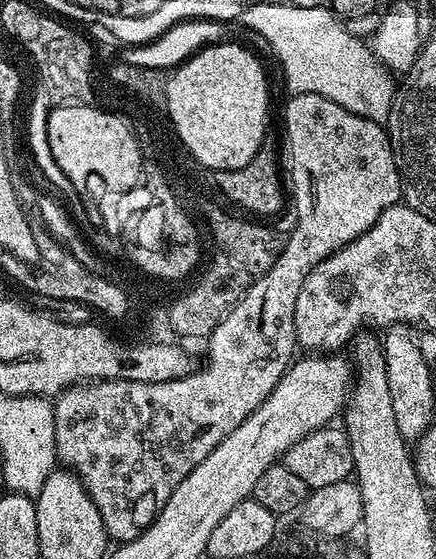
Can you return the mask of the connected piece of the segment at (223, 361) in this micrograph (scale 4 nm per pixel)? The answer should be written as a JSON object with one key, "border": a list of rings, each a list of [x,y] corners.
{"border":[[[319,94],[290,95],[287,100],[289,100],[285,104],[285,140],[289,143],[287,180],[288,183],[289,180],[293,183],[291,204],[297,207],[297,221],[294,222],[293,229],[290,232],[288,230],[285,248],[279,254],[275,264],[250,283],[247,291],[241,296],[241,300],[221,319],[219,326],[215,326],[213,333],[208,336],[209,364],[203,365],[202,368],[200,365],[189,376],[184,376],[178,380],[168,380],[167,382],[99,380],[84,384],[72,384],[71,387],[65,389],[52,401],[53,413],[55,414],[57,459],[70,472],[77,473],[77,477],[87,490],[91,502],[95,502],[95,506],[103,518],[103,526],[107,530],[110,541],[124,542],[133,540],[139,534],[143,534],[146,528],[152,524],[153,519],[163,510],[163,506],[167,502],[167,498],[171,498],[175,486],[179,486],[179,482],[183,482],[183,478],[187,478],[187,474],[191,474],[191,470],[195,470],[195,466],[199,462],[203,462],[203,458],[207,458],[207,454],[211,454],[211,450],[215,450],[215,446],[219,446],[219,442],[223,442],[223,438],[227,438],[227,434],[231,434],[231,430],[235,430],[241,425],[268,398],[271,390],[275,390],[275,386],[280,382],[281,376],[289,369],[289,365],[295,359],[293,351],[298,351],[299,348],[295,338],[295,298],[299,298],[299,290],[307,278],[307,274],[311,274],[311,270],[315,270],[315,266],[319,266],[319,262],[323,262],[328,256],[335,254],[340,248],[347,246],[355,238],[359,238],[359,234],[371,230],[371,226],[375,226],[379,214],[383,214],[383,210],[387,210],[402,199],[401,179],[399,178],[399,170],[391,150],[389,133],[382,125],[376,124],[375,121],[369,121],[367,117],[353,114],[350,110],[345,110],[343,106],[336,105],[335,102],[320,97]]]}

